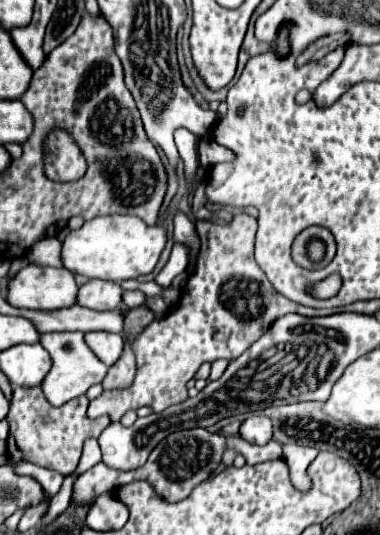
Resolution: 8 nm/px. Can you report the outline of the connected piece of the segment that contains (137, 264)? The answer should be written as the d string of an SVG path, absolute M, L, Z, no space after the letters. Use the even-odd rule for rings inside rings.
M122 214L98 216L94 220L84 222L80 230L66 234L62 242L62 262L70 272L82 274L86 278L122 282L126 278L138 278L150 274L162 250L166 248L166 242L168 242L168 232L160 224L146 226L142 220Z

